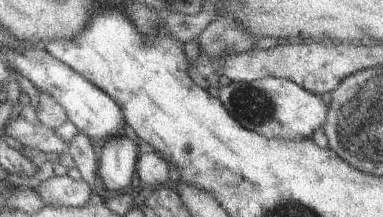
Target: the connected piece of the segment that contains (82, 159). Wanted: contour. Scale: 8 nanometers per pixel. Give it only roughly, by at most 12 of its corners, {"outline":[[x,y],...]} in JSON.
{"outline":[[78,132],[65,151],[100,199],[97,158],[90,137]]}

